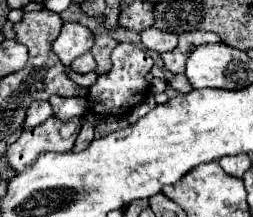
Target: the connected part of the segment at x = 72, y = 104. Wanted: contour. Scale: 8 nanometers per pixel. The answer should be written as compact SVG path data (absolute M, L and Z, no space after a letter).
M54 94L54 96L50 96L48 102L50 102L52 108L54 108L54 116L60 118L60 120L70 120L70 118L74 118L74 116L84 116L84 114L88 112L88 102L86 102L86 98L78 98L78 96L76 96L76 98L74 98L74 96L66 98L66 96Z

